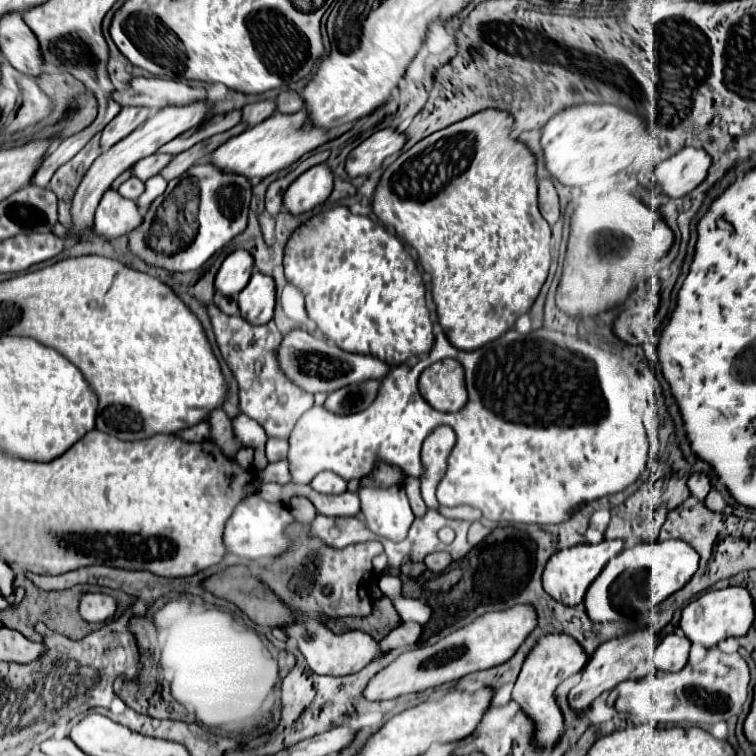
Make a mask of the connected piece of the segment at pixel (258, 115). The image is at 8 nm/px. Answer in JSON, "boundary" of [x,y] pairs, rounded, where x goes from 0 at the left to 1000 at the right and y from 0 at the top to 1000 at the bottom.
{"boundary":[[[344,132],[336,138],[328,138],[320,143],[320,159],[328,167],[339,167],[344,161],[349,161],[352,156],[357,156],[365,148],[365,135],[362,132]]]}

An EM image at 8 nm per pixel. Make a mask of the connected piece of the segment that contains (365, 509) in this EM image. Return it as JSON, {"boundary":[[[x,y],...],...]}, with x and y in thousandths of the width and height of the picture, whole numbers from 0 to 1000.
{"boundary":[[[532,642],[513,648],[484,646],[476,648],[476,677],[484,685],[484,696],[505,712],[529,717],[537,712],[548,690],[548,680]]]}

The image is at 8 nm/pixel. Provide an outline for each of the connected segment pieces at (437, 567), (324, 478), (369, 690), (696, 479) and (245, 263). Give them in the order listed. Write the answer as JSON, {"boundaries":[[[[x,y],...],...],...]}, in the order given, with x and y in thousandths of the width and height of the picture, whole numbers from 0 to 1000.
{"boundaries":[[[[577,730],[577,733],[566,733],[566,735],[563,735],[563,749],[566,749],[566,754],[569,754],[569,757],[577,757],[577,759],[587,757],[595,743],[598,743],[598,738],[595,738],[593,730]]],[[[423,624],[410,638],[410,643],[423,653],[455,653],[458,651],[458,635],[442,624]]],[[[683,799],[672,807],[646,810],[630,817],[624,825],[587,841],[582,849],[571,854],[558,854],[550,860],[532,862],[521,876],[505,884],[481,910],[479,921],[484,926],[521,926],[537,918],[561,915],[566,910],[606,899],[622,889],[643,886],[656,878],[669,876],[680,868],[688,852],[709,828],[709,807],[701,799]]],[[[918,624],[918,627],[913,630],[913,635],[910,635],[910,646],[913,646],[913,653],[915,653],[915,656],[931,661],[934,653],[937,653],[937,648],[942,646],[939,630],[931,627],[931,624]]],[[[310,331],[291,352],[286,362],[286,384],[302,394],[315,392],[328,376],[336,354],[336,341],[328,331]]]]}

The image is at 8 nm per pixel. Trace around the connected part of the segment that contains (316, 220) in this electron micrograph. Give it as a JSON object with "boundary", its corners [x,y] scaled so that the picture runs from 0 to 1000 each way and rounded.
{"boundary":[[[444,272],[423,286],[413,286],[407,294],[402,294],[384,315],[381,325],[378,325],[378,339],[376,339],[376,360],[378,360],[378,368],[381,373],[392,376],[399,386],[402,386],[402,394],[405,394],[405,413],[407,418],[418,426],[421,437],[437,450],[442,452],[447,460],[458,463],[458,466],[471,466],[471,468],[489,468],[516,484],[524,484],[524,481],[534,481],[542,471],[558,471],[563,468],[571,455],[574,455],[574,442],[571,442],[571,423],[569,423],[569,413],[563,407],[563,384],[561,384],[561,370],[558,370],[558,362],[553,360],[550,354],[550,347],[545,344],[545,339],[534,331],[532,320],[513,310],[503,296],[495,296],[489,288],[484,286],[471,286],[471,283],[463,283],[455,272]]]}

